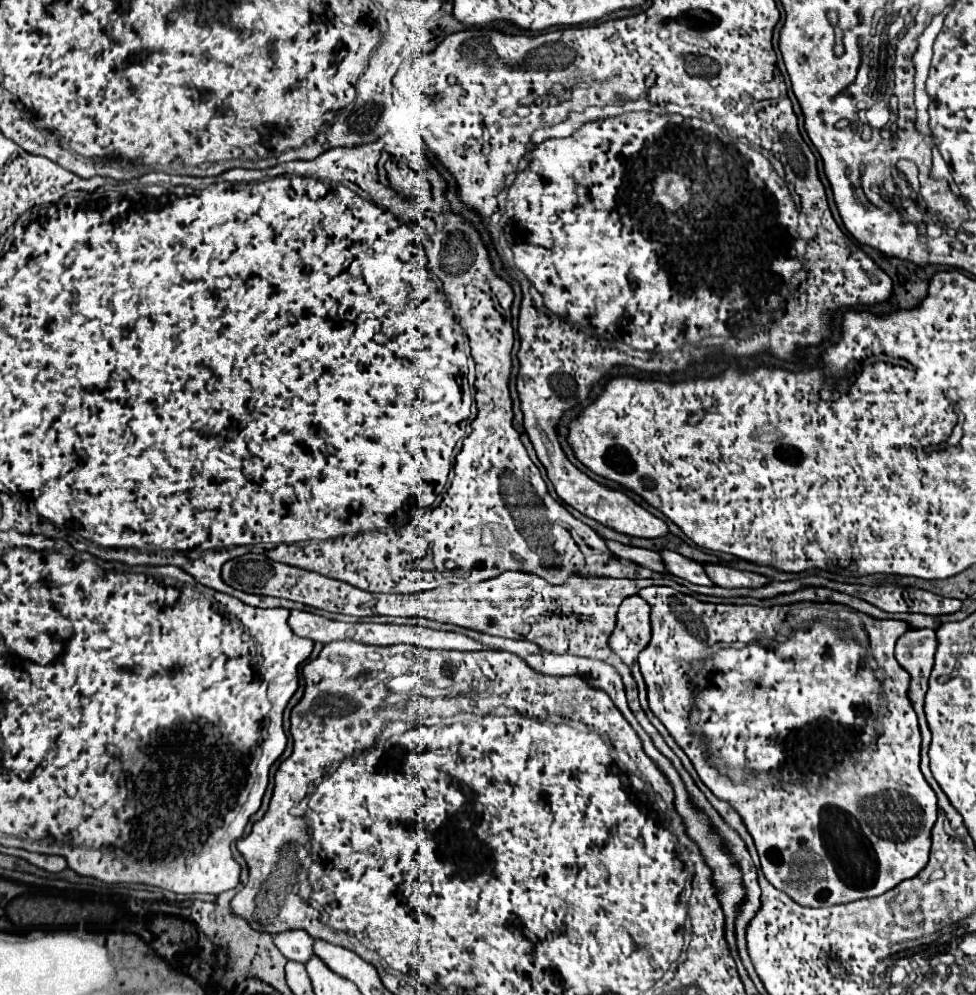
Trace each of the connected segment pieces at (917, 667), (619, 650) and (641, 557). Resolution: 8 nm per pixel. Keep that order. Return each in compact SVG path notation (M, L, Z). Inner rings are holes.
M910 629L906 631L898 643L896 643L896 659L904 665L906 671L910 671L912 675L912 683L910 683L910 697L912 697L912 705L914 705L914 711L918 715L918 721L920 721L920 731L922 731L922 773L926 777L926 781L930 783L932 789L940 789L938 783L934 781L932 773L930 773L930 767L928 767L928 745L930 745L930 731L928 731L928 723L926 723L926 715L924 715L924 695L928 691L928 677L930 677L930 671L932 671L932 665L934 665L934 653L938 649L938 639L936 639L936 631L934 629Z
M638 595L624 599L618 607L616 627L608 637L608 647L630 667L636 685L640 685L642 675L638 669L638 653L648 645L650 639L650 607Z
M606 541L608 549L622 557L622 559L628 559L628 561L634 561L642 567L648 567L648 569L654 569L654 571L660 571L660 573L666 573L664 571L664 565L660 563L660 555L656 551L650 551L650 549L642 549L642 547L632 547L632 545L622 545L618 541Z

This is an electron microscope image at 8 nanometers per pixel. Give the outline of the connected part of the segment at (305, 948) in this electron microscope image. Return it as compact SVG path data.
M288 929L288 931L274 935L276 949L286 959L296 959L300 963L306 963L306 959L310 959L310 955L314 953L312 943L314 943L314 939L304 929L296 929L296 931Z

